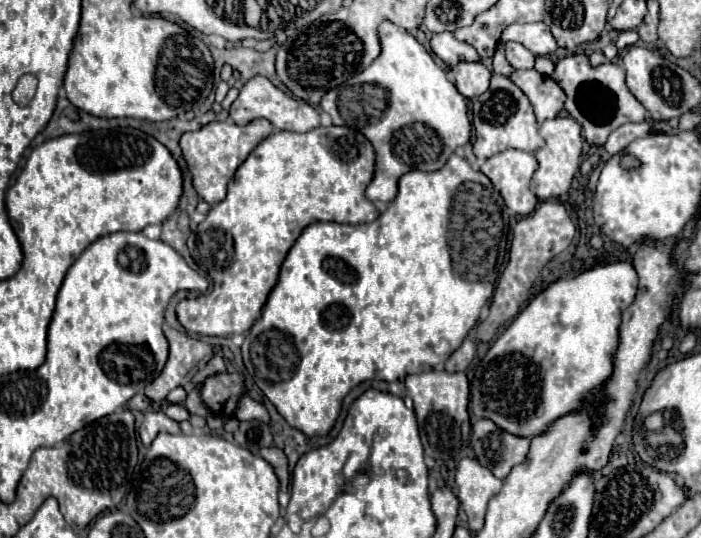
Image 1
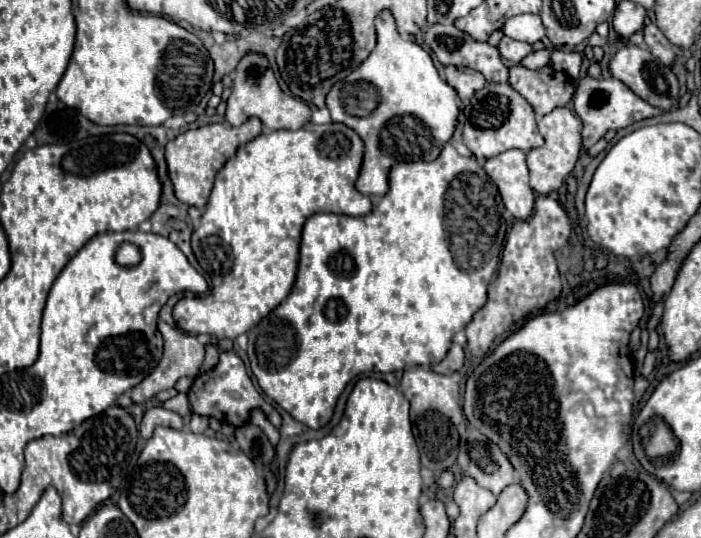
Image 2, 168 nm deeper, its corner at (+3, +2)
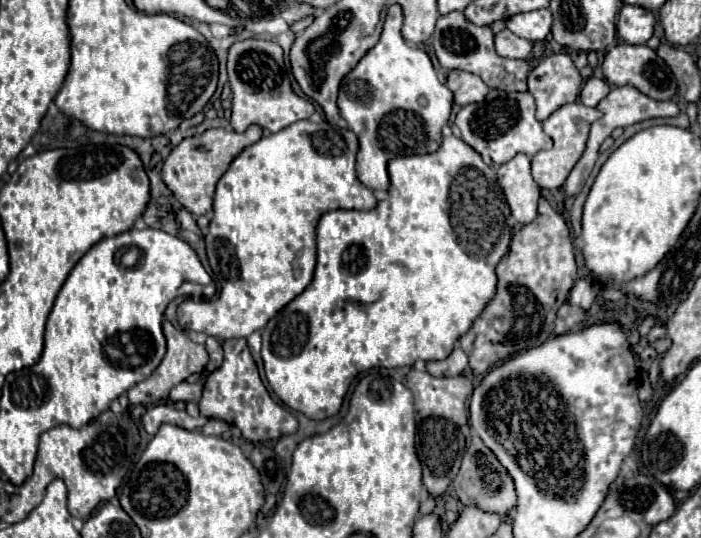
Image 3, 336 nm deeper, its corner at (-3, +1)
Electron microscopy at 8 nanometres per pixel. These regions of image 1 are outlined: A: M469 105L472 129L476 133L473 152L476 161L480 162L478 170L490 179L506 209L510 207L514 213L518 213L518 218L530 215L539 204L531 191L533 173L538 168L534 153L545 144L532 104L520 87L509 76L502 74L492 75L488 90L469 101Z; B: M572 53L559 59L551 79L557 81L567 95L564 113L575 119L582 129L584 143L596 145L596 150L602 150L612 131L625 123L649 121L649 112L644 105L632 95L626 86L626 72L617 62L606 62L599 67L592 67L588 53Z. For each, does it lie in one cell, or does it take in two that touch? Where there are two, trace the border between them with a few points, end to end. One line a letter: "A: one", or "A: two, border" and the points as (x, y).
A: two, border (533, 155), (525, 150), (508, 148), (479, 161)
B: one

